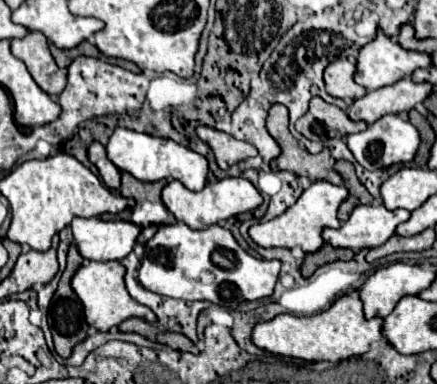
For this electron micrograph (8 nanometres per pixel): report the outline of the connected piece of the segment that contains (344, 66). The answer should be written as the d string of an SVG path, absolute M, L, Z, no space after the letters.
M346 58L334 60L326 66L324 70L324 82L326 82L326 92L334 98L342 98L346 102L352 102L356 98L362 98L366 90L354 82L354 72L356 66L348 62Z

